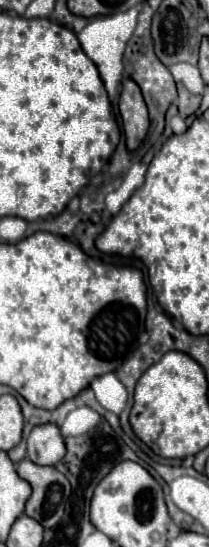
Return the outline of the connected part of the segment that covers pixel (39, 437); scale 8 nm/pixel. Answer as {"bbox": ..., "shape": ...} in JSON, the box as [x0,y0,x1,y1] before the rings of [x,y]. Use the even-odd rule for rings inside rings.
{"bbox":[28,423,66,465],"shape":[[[46,423],[34,427],[28,437],[28,459],[38,465],[56,465],[66,455],[64,437],[60,427]]]}

